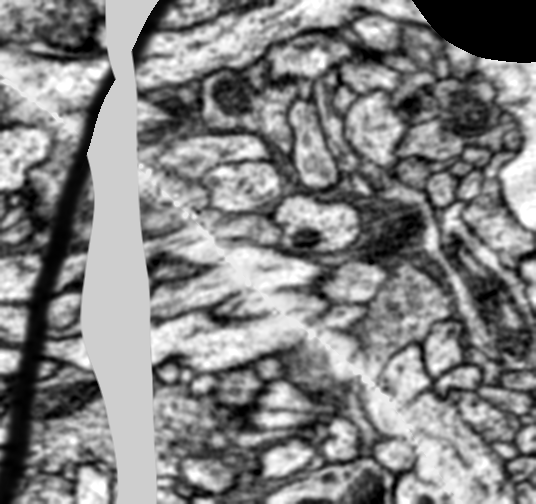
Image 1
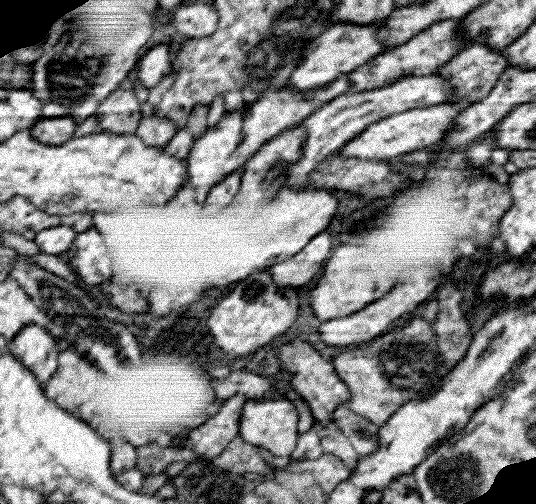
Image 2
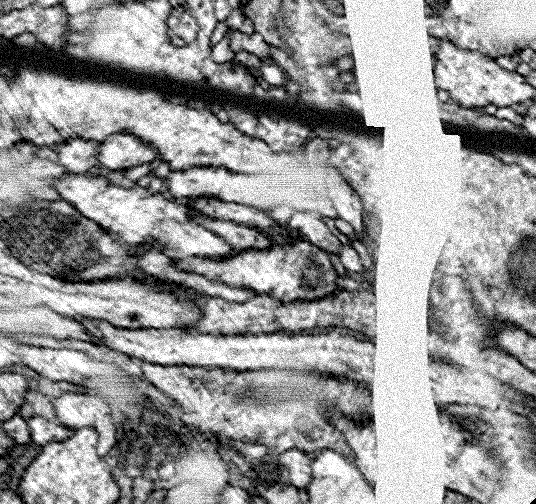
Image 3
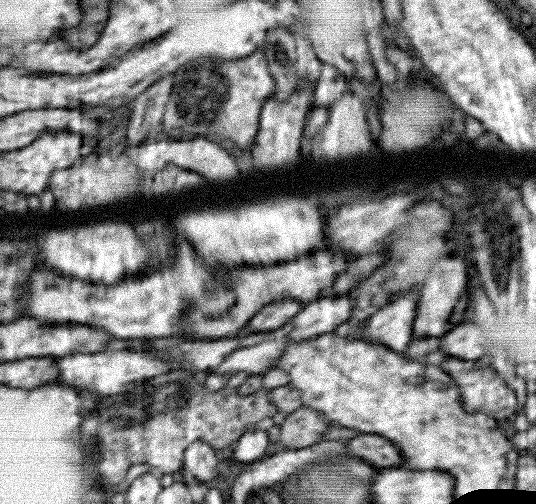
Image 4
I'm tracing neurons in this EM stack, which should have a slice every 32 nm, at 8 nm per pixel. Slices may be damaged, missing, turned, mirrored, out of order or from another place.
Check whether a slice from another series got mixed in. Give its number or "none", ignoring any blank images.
3

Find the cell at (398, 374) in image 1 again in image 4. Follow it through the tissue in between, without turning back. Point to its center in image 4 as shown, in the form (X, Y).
(392, 324)

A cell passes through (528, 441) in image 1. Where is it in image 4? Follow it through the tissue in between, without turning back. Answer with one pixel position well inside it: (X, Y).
(533, 407)

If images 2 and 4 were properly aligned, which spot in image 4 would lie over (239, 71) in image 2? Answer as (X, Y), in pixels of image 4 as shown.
(195, 401)

